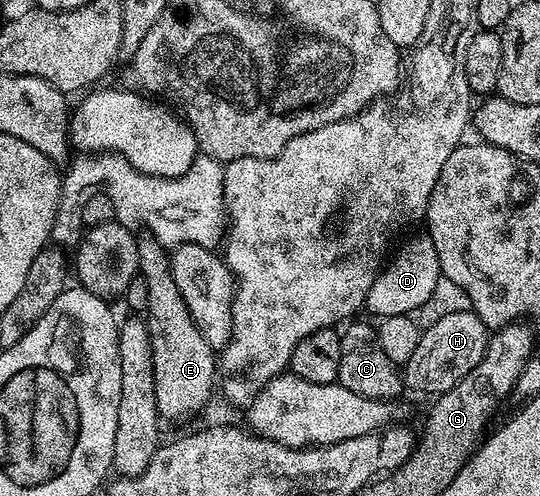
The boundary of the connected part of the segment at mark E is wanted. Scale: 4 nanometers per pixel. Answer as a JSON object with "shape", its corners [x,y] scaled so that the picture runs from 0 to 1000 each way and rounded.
{"shape":[[[285,480],[270,482],[257,484],[257,554],[269,560],[269,579],[276,585],[276,617],[269,643],[276,665],[276,690],[283,706],[291,827],[304,849],[324,847],[330,839],[361,839],[389,810],[391,780],[396,774],[400,780],[402,718],[387,698],[387,690],[380,690],[372,665],[365,665],[365,657],[343,617],[343,601],[335,601],[335,585],[328,585],[328,569],[320,569],[311,502],[304,500],[300,492],[293,492]]]}

